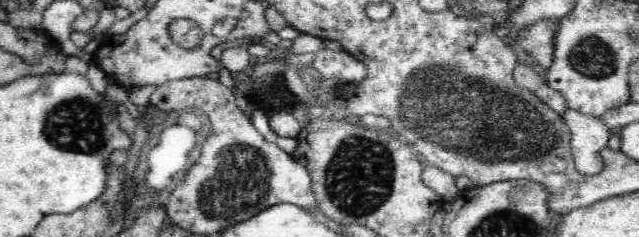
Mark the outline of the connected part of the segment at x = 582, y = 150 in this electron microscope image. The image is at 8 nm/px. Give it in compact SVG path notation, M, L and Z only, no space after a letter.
M565 110L561 117L571 132L569 147L576 169L583 175L596 175L604 169L599 151L607 145L607 139L614 133L601 118L588 116L579 111Z

